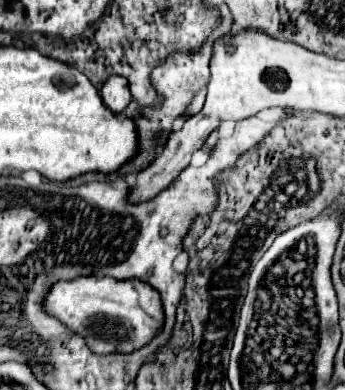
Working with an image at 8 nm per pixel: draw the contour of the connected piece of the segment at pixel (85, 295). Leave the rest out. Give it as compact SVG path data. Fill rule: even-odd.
M86 276L72 282L58 282L46 294L44 304L50 316L62 320L72 332L80 332L94 352L132 352L142 348L162 330L164 324L158 294L150 292L146 284L138 284L138 280L116 282L112 278Z

